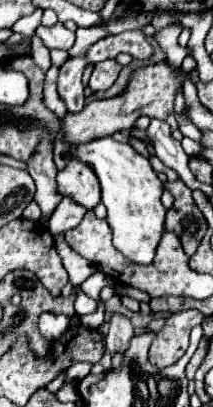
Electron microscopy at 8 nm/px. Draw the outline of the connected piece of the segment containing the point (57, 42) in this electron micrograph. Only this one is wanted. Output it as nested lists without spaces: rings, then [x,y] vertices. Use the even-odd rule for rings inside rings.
[[[57,23],[57,25],[53,25],[53,27],[43,27],[43,25],[39,25],[39,27],[35,29],[35,33],[37,33],[37,37],[43,41],[43,45],[49,47],[49,49],[71,49],[71,45],[73,45],[73,41],[75,41],[73,31],[65,29],[63,23]]]

